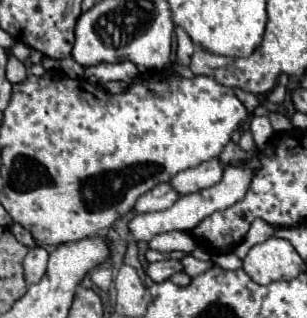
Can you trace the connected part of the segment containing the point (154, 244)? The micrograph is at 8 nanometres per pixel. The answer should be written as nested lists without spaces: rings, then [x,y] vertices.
[[[168,231],[168,233],[162,233],[162,235],[156,235],[150,243],[150,249],[156,249],[156,251],[194,251],[196,247],[196,241],[186,235],[184,231]]]

